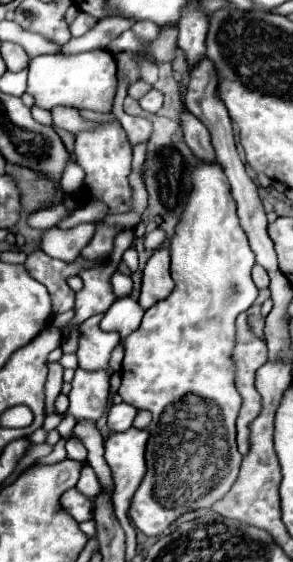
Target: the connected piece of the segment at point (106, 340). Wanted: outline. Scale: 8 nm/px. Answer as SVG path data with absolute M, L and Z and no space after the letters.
M96 314L80 324L80 348L76 356L82 370L104 370L112 376L114 370L110 368L110 354L118 346L120 336L116 332L102 332L100 320L102 314Z

